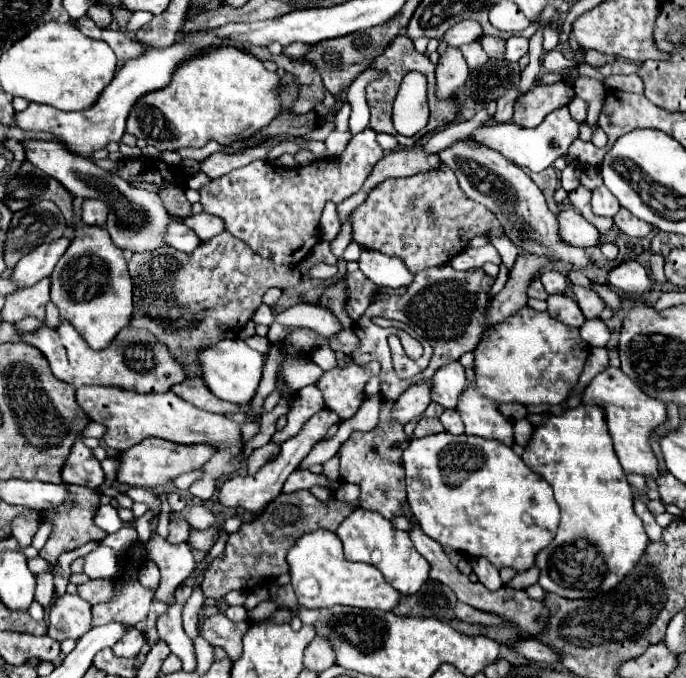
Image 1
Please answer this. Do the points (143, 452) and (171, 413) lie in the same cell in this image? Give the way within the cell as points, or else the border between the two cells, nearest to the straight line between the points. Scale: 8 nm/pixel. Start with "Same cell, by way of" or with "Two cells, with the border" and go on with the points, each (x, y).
Two cells, with the border (116, 454), (131, 449), (134, 445), (141, 443), (148, 437), (167, 439), (179, 444), (212, 444), (216, 446), (218, 452), (201, 470)

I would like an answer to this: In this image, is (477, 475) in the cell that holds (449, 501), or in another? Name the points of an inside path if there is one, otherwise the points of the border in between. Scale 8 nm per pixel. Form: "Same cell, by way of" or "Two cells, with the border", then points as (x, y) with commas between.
Same cell, by way of (464, 491)

